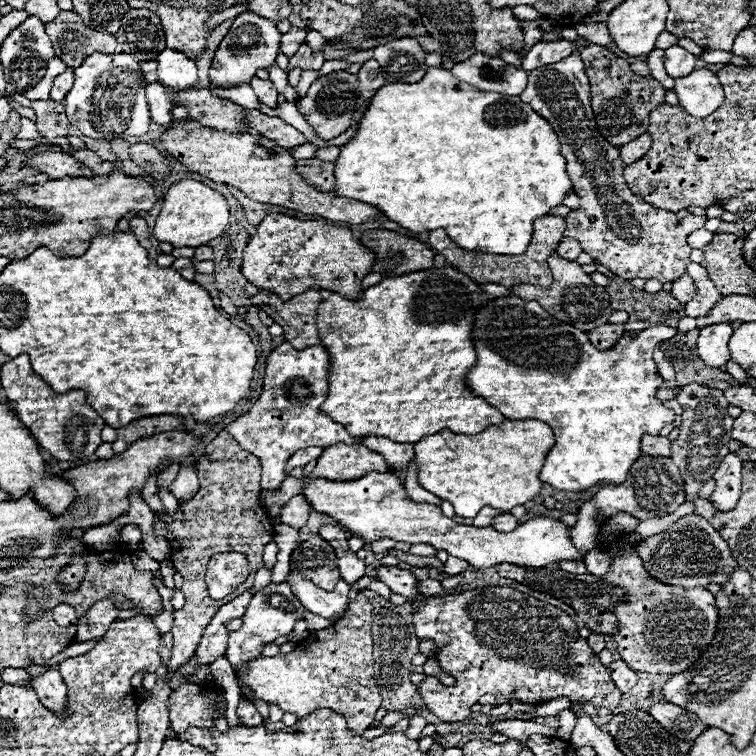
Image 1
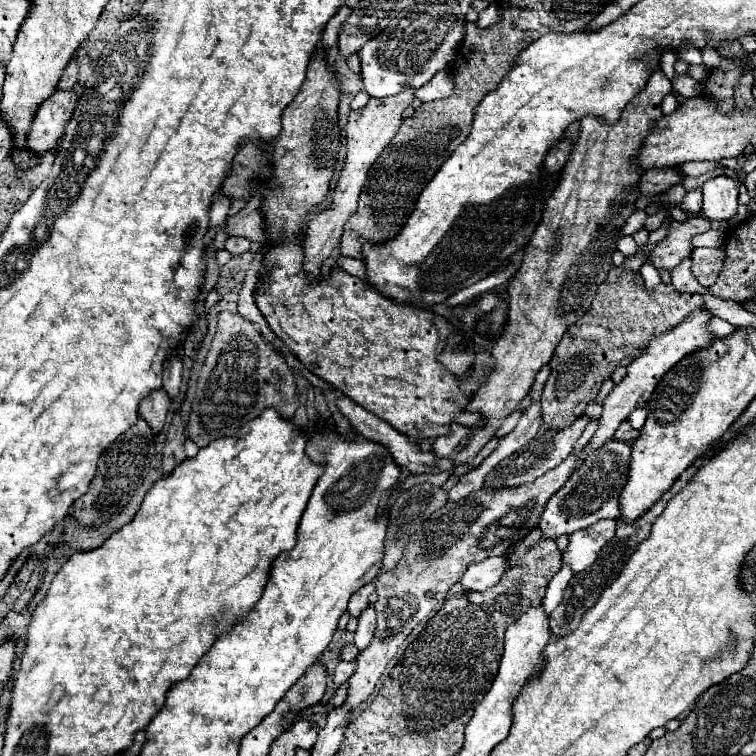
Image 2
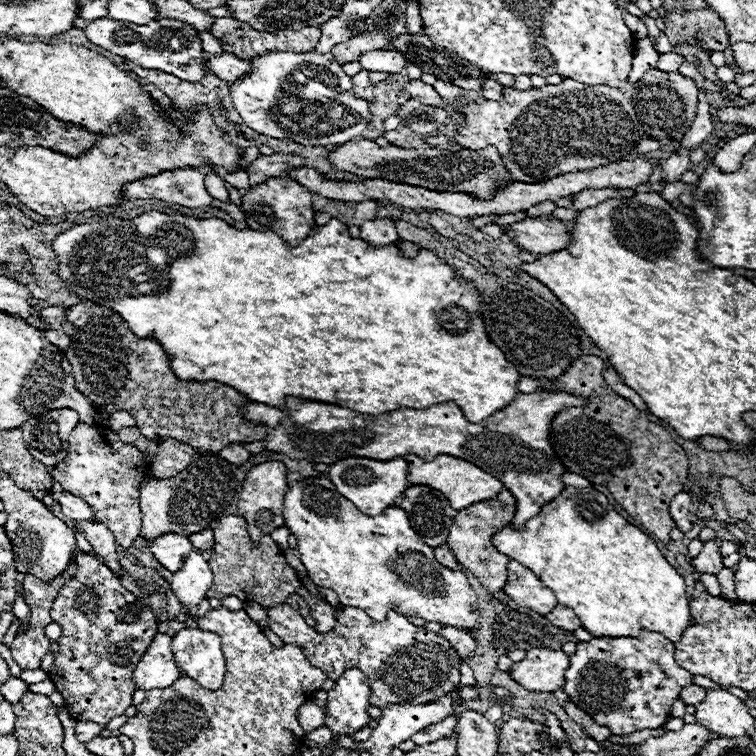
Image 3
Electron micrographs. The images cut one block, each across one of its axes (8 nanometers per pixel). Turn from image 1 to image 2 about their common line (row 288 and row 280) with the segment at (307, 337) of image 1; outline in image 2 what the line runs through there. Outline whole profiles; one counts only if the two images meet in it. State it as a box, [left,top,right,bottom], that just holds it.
[302,88,414,282]

